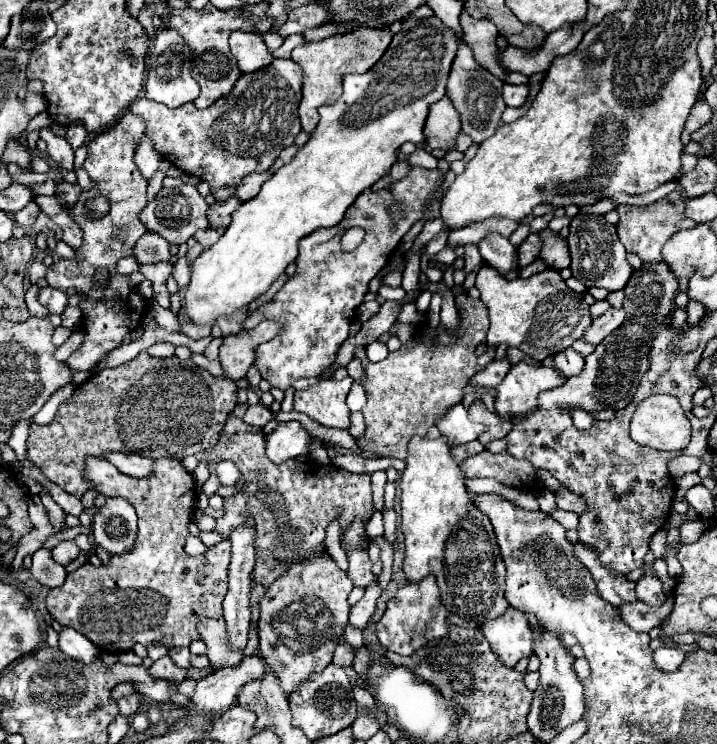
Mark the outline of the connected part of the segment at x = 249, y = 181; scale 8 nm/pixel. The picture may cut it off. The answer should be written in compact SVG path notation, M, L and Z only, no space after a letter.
M262 172L262 174L246 176L246 178L236 186L234 196L236 196L240 202L248 202L248 200L252 200L252 198L260 192L260 186L262 186L270 176L272 176L270 172Z

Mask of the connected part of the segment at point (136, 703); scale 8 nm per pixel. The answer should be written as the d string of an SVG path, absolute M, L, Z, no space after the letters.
M130 694L130 696L126 696L126 698L120 698L120 700L118 700L118 706L120 706L120 716L130 718L132 714L136 714L136 712L138 712L140 704L142 704L140 694Z

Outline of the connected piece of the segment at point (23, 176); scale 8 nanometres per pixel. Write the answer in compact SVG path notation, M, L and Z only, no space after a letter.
M10 164L7 170L12 176L12 182L18 184L41 184L47 180L58 180L61 179L61 175L57 171L50 171L48 173L36 173L33 171L25 171L21 167L16 166L16 164Z

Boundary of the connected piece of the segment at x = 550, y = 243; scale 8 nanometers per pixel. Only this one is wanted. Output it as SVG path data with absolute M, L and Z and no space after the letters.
M550 228L540 230L538 234L542 238L542 250L540 250L538 258L544 260L548 268L554 268L554 270L568 268L570 266L570 252L568 252L566 240L560 238L556 232L552 232Z

